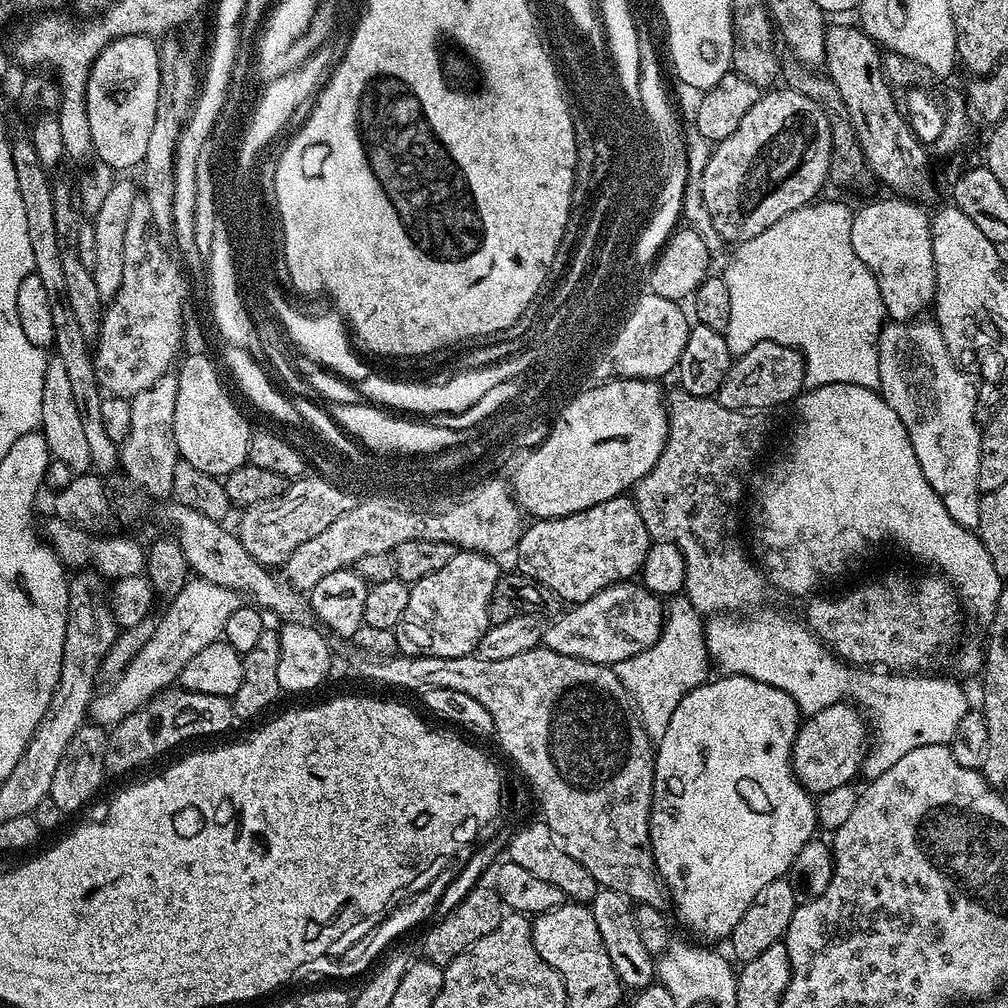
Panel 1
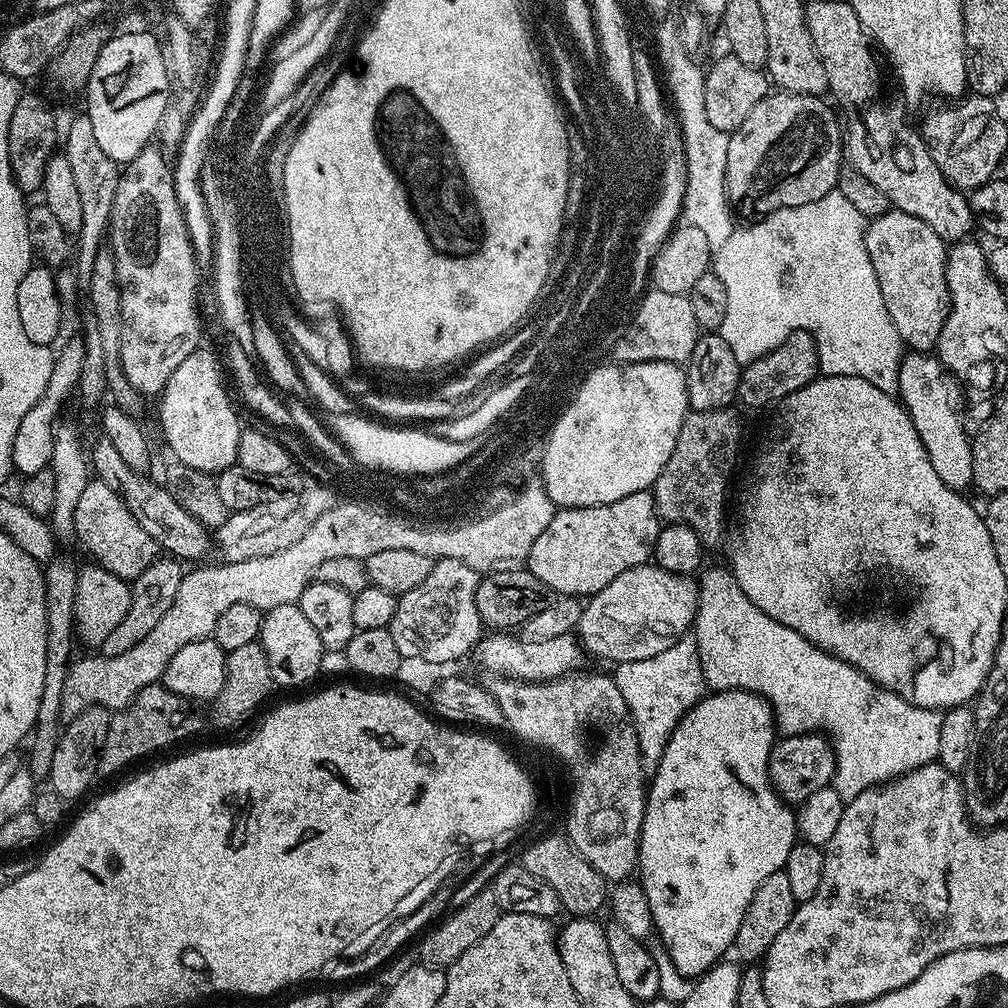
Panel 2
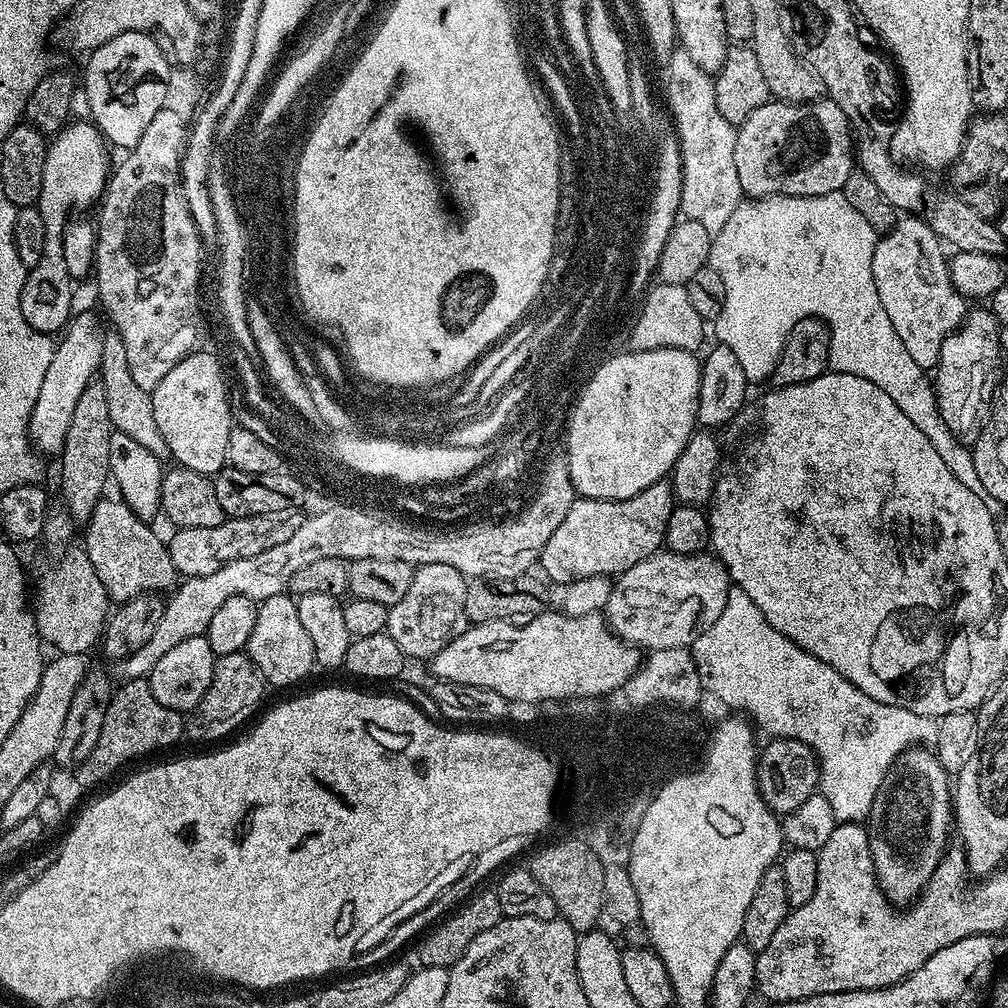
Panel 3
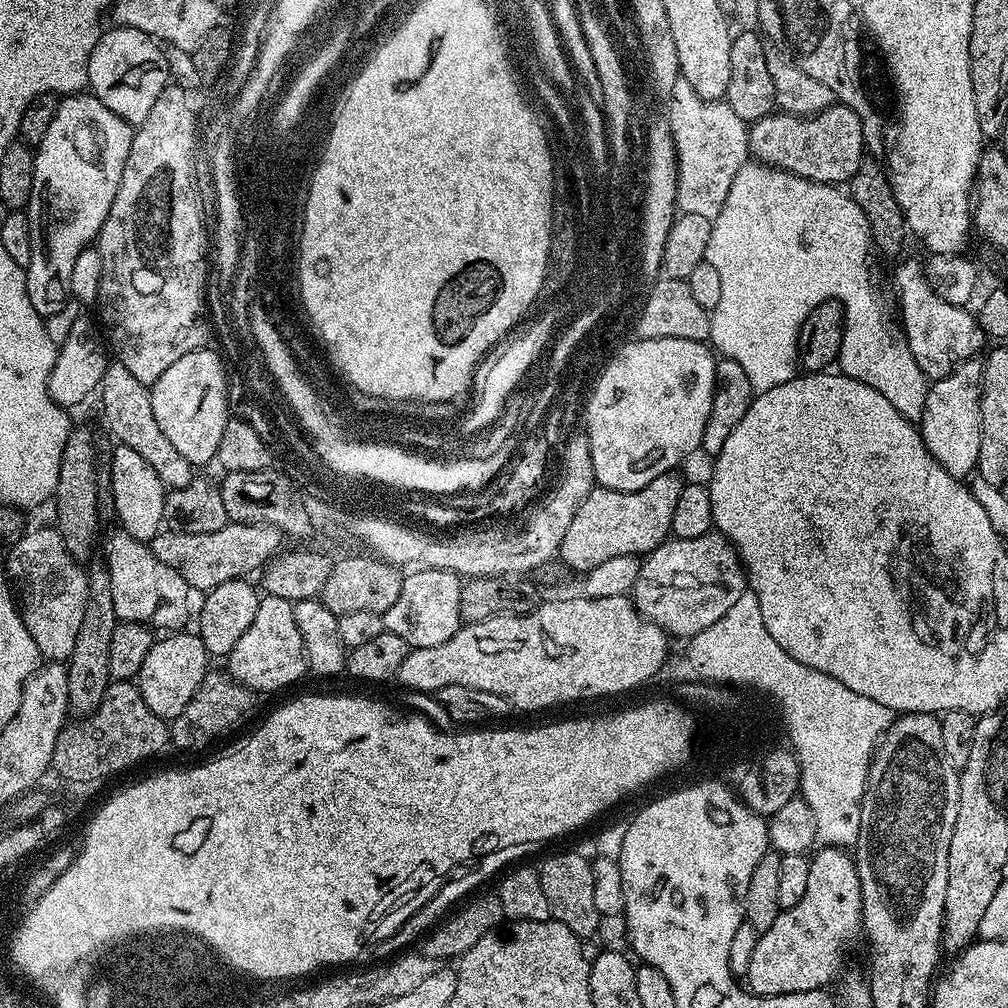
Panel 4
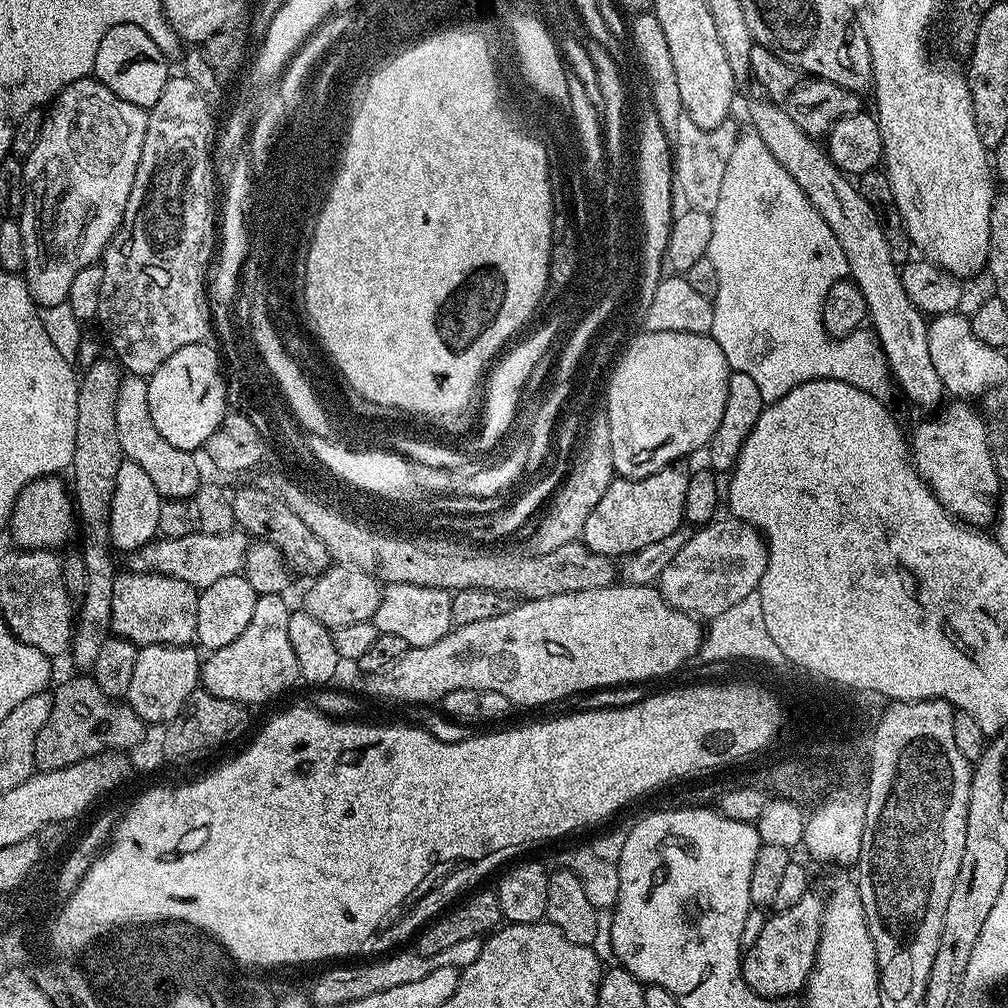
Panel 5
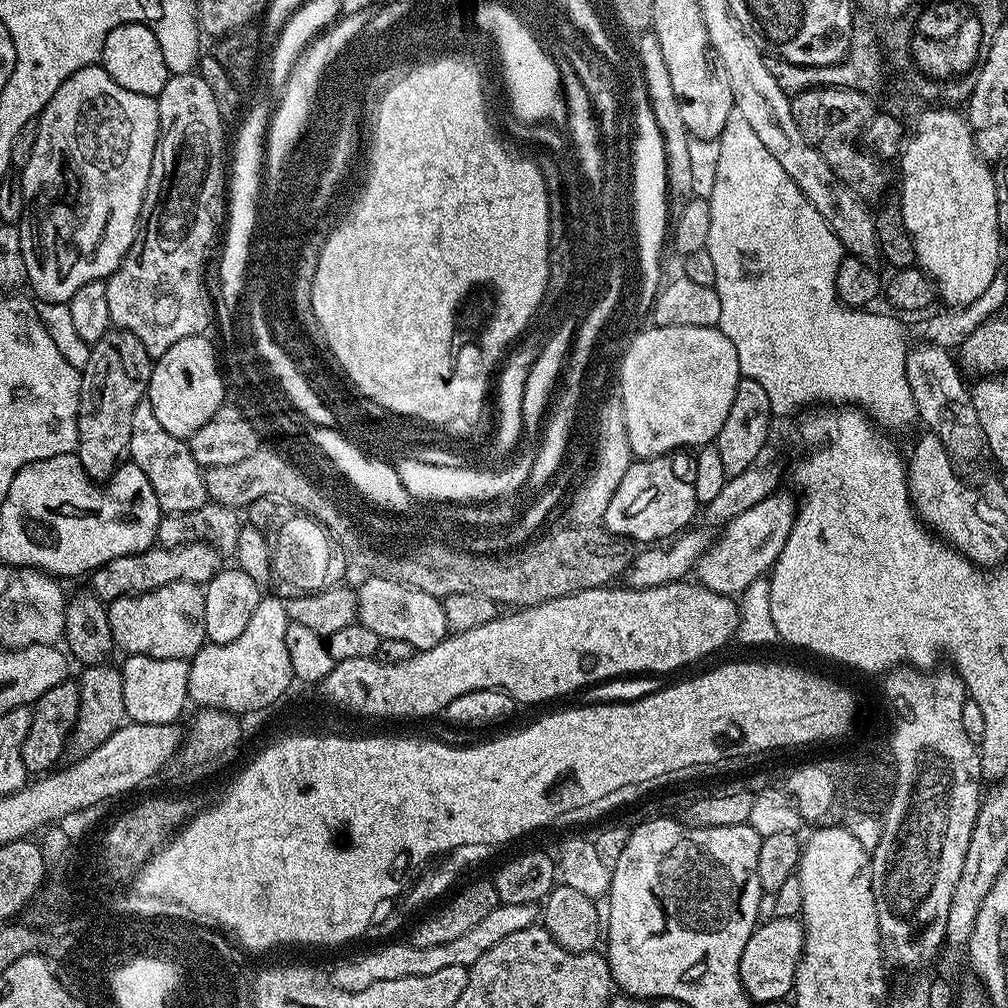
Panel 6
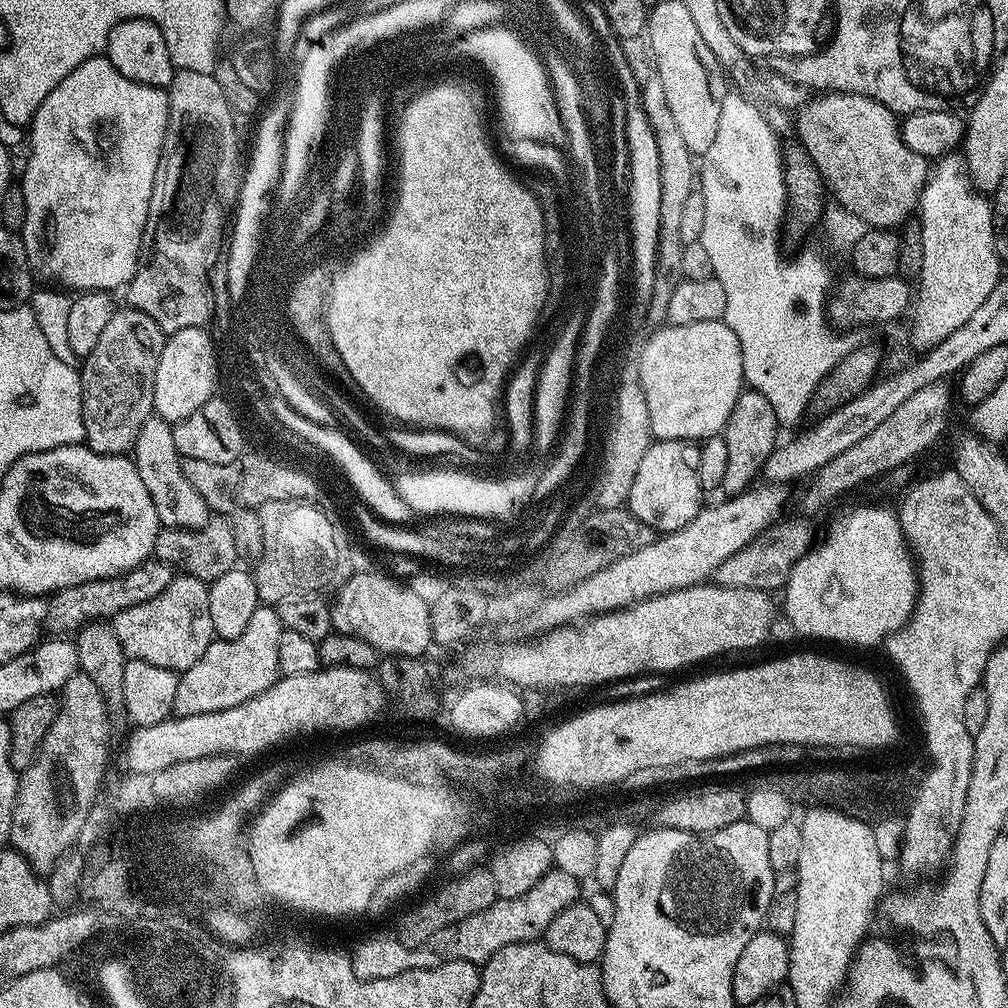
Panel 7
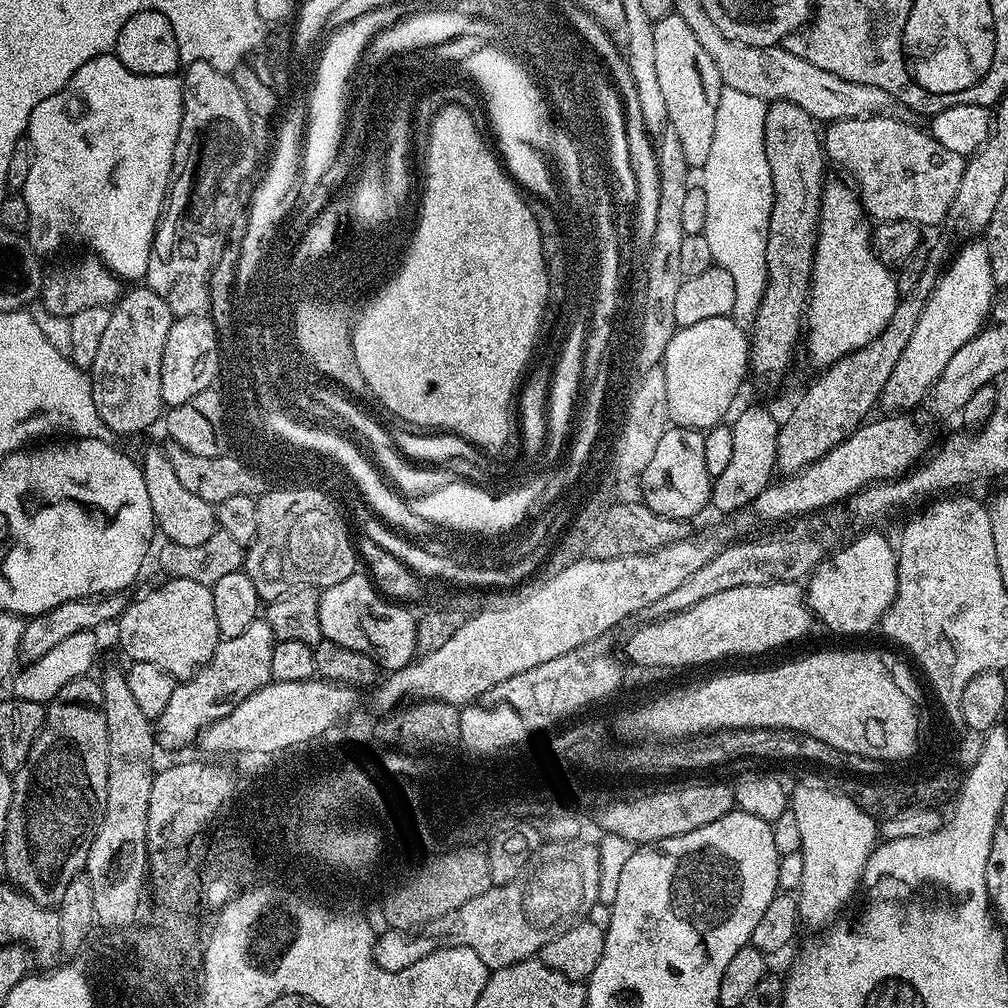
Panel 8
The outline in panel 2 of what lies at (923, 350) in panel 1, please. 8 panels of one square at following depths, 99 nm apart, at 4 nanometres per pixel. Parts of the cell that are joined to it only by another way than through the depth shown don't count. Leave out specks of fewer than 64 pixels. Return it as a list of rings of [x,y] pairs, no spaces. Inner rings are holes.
[[[909,351],[900,361],[898,400],[907,410],[910,422],[914,422],[914,430],[918,430],[918,438],[922,438],[922,446],[930,458],[930,466],[934,466],[934,471],[938,473],[938,478],[942,478],[946,486],[957,490],[969,487],[972,484],[972,446],[970,432],[968,436],[964,420],[960,417],[960,403],[965,403],[966,400],[960,381],[945,369],[935,355]]]

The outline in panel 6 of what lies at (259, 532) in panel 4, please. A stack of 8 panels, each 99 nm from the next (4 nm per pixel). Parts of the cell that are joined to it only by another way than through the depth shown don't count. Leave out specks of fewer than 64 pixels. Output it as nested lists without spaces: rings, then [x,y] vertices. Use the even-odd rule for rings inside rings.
[[[187,544],[178,548],[153,546],[133,556],[114,558],[91,573],[90,590],[98,599],[111,602],[123,596],[136,596],[140,592],[158,590],[158,586],[170,586],[170,582],[194,582],[205,585],[222,567],[220,553],[209,544]]]

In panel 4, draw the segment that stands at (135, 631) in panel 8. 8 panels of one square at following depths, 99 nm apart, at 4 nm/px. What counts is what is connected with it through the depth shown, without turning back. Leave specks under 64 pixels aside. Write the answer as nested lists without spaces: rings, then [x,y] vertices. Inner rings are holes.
[[[116,530],[116,533],[109,538],[108,541],[103,541],[102,552],[104,548],[104,556],[102,556],[103,563],[108,565],[108,573],[110,574],[110,594],[114,598],[114,614],[116,615],[117,621],[120,622],[138,622],[139,624],[147,624],[153,629],[159,630],[176,630],[181,627],[180,624],[188,616],[188,595],[190,595],[190,589],[186,578],[182,578],[182,574],[178,574],[178,570],[170,570],[170,566],[166,566],[166,562],[160,561],[159,558],[154,558],[151,547],[145,541],[134,538],[129,532],[123,530]]]

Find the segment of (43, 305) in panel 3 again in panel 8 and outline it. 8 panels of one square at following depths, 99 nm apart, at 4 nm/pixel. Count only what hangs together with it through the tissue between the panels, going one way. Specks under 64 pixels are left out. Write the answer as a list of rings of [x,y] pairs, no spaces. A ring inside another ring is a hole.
[[[109,54],[90,58],[65,88],[34,106],[26,133],[32,144],[30,168],[22,195],[26,210],[30,210],[28,245],[36,253],[56,252],[63,244],[88,244],[87,251],[121,281],[140,282],[147,277],[152,240],[172,182],[174,146],[178,126],[182,126],[183,89],[179,75],[134,74]]]

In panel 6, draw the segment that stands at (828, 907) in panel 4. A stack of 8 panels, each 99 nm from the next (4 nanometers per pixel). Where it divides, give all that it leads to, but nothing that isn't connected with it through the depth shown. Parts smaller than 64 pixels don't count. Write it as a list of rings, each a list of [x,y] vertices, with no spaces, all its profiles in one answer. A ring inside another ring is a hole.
[[[776,916],[771,919],[757,923],[750,934],[750,942],[746,942],[746,950],[742,950],[740,959],[740,981],[744,992],[749,1000],[760,1006],[766,1006],[770,1002],[793,995],[798,962],[804,953],[803,923],[794,916],[790,918]]]

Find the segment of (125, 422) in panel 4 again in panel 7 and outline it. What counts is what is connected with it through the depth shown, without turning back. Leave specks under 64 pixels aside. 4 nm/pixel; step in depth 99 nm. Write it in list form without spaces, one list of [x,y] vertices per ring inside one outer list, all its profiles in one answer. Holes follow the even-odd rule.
[[[153,414],[140,427],[134,459],[138,475],[142,478],[146,491],[150,493],[150,502],[154,502],[154,510],[158,510],[158,518],[163,527],[201,528],[210,519],[210,509],[206,506],[202,494],[198,494],[198,490],[194,490],[190,482],[186,482],[186,474],[182,474],[182,458],[174,446],[172,425],[168,421]]]

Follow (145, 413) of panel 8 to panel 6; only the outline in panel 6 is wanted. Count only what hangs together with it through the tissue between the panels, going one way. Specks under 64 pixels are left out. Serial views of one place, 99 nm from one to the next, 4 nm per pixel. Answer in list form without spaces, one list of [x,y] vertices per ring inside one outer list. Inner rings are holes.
[[[109,330],[97,344],[91,345],[89,361],[80,373],[81,401],[75,451],[91,480],[107,482],[121,464],[129,463],[130,422],[134,422],[134,406],[145,399],[151,373],[148,352],[134,334]],[[105,396],[117,396],[120,400],[106,400]]]

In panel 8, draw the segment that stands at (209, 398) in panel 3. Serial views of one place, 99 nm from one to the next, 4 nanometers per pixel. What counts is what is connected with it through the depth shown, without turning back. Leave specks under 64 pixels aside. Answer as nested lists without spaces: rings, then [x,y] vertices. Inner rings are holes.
[[[201,314],[173,319],[170,334],[166,334],[166,350],[162,354],[162,398],[165,405],[190,402],[194,394],[202,394],[202,390],[217,383],[221,367],[219,338],[212,318]]]

